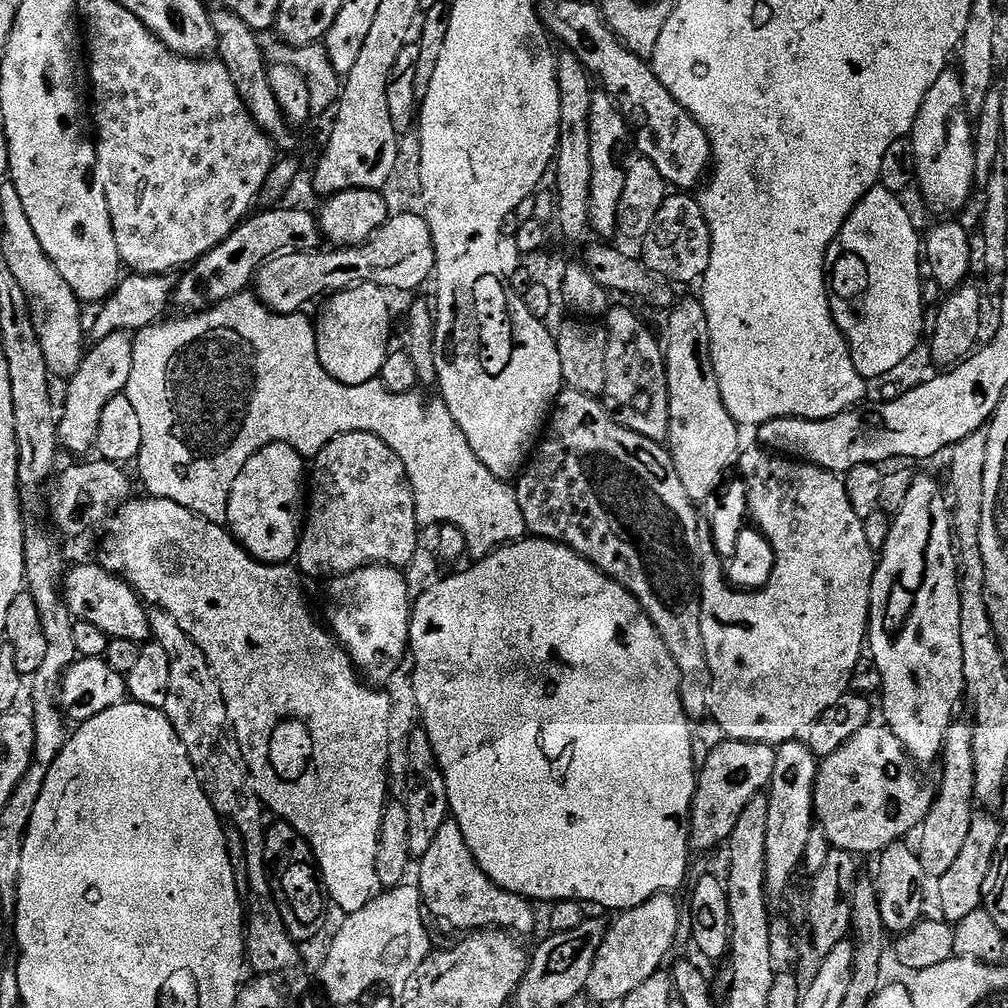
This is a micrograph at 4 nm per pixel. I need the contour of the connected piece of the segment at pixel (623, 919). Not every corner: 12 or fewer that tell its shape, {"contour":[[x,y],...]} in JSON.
{"contour":[[672,894],[611,921],[587,995],[619,1005],[665,967],[680,932]]}

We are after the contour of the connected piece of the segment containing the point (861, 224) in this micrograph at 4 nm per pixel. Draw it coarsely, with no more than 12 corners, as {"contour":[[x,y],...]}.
{"contour":[[872,188],[832,240],[860,377],[920,344],[922,236]]}

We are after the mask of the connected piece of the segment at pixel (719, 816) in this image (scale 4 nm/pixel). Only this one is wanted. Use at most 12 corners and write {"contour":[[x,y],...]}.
{"contour":[[721,739],[696,777],[688,838],[727,845],[772,781],[776,748]]}

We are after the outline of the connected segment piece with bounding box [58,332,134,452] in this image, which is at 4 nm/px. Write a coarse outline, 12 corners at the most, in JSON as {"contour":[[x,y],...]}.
{"contour":[[110,334],[67,381],[58,440],[95,445],[106,402],[127,389],[134,336]]}

